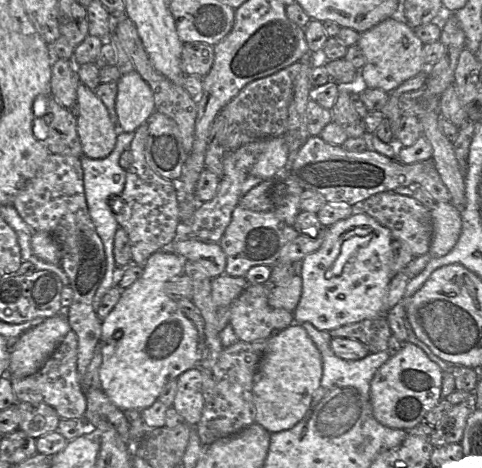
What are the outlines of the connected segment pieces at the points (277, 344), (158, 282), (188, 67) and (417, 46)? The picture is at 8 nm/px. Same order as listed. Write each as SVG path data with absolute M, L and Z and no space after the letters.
M294 321L267 339L253 383L255 423L269 433L293 428L308 411L322 377L322 357L306 330Z
M169 251L153 253L144 265L142 276L129 288L122 290L119 302L102 321L100 347L102 365L100 367L101 389L109 400L120 410L141 411L154 404L165 385L198 366L198 332L195 325L180 311L176 302L165 292L165 284L184 272L184 260Z
M202 42L184 43L181 70L184 75L205 77L214 62L214 46Z
M400 14L362 32L357 44L366 59L360 70L360 82L363 87L377 88L390 93L408 79L428 69L423 55L424 43Z

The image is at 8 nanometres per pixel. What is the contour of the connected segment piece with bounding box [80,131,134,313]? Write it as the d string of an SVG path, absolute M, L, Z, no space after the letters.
M121 131L118 133L116 145L113 151L106 158L91 159L86 156L82 156L80 158L84 172L83 183L88 210L96 232L103 242L107 263L105 275L93 300L93 309L96 313L104 296L111 288L118 285L118 278L123 270L116 265L114 257L114 238L119 225L117 223L115 213L112 210L112 204L115 206L114 198L119 198L125 186L126 170L121 168L119 159L121 154L130 148L133 137L134 132L130 133Z

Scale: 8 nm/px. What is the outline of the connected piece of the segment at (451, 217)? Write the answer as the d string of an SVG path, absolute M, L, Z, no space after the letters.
M438 202L431 209L431 258L447 255L456 245L462 230L460 211L451 202Z

